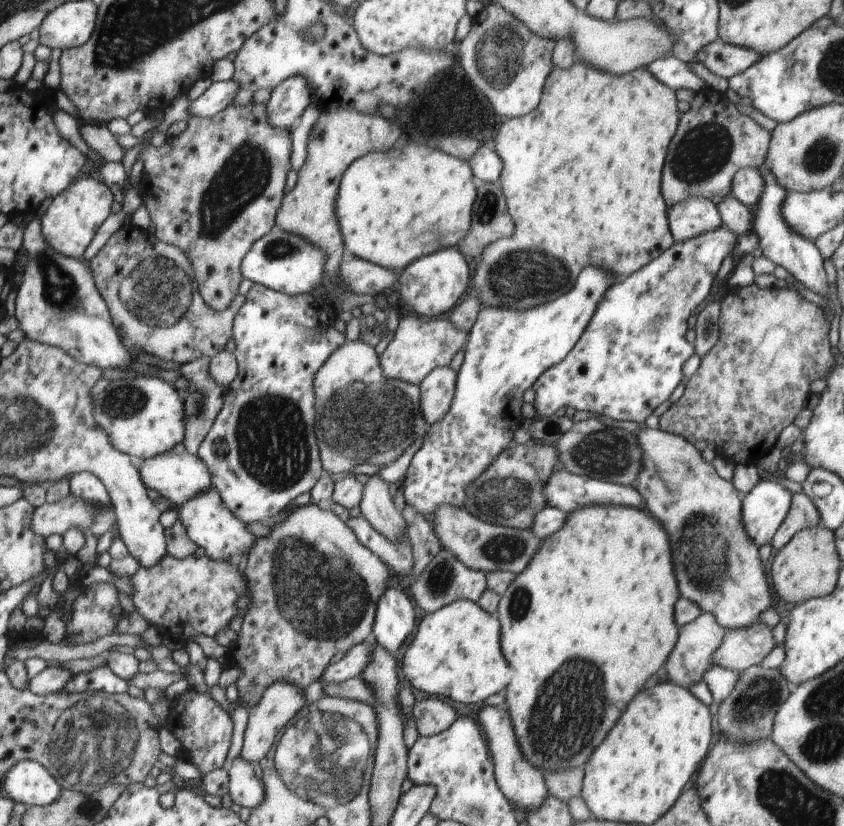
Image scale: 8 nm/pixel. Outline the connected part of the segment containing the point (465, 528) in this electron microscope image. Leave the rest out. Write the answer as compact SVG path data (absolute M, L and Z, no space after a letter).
M451 505L440 506L435 513L432 526L443 550L456 556L466 569L486 574L506 571L520 574L541 548L542 540L530 529L516 530L503 525L489 524L469 514L466 508Z

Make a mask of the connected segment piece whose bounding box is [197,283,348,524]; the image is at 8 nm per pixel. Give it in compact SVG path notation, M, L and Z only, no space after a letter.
M254 283L235 321L238 375L226 387L224 403L197 456L210 469L224 504L246 524L276 516L301 494L311 492L323 472L315 432L314 380L328 358L347 341L333 326L322 302L310 293L288 295Z

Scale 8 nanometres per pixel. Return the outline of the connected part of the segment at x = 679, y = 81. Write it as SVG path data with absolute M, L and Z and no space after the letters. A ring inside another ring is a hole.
M673 54L655 60L647 68L652 76L675 91L688 88L698 94L706 86L704 80L692 72L686 62L678 60Z

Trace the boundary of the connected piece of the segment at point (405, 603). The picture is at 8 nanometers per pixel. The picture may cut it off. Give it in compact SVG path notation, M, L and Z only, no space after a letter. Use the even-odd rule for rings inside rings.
M388 586L375 609L371 639L394 655L412 632L416 618L408 594Z

